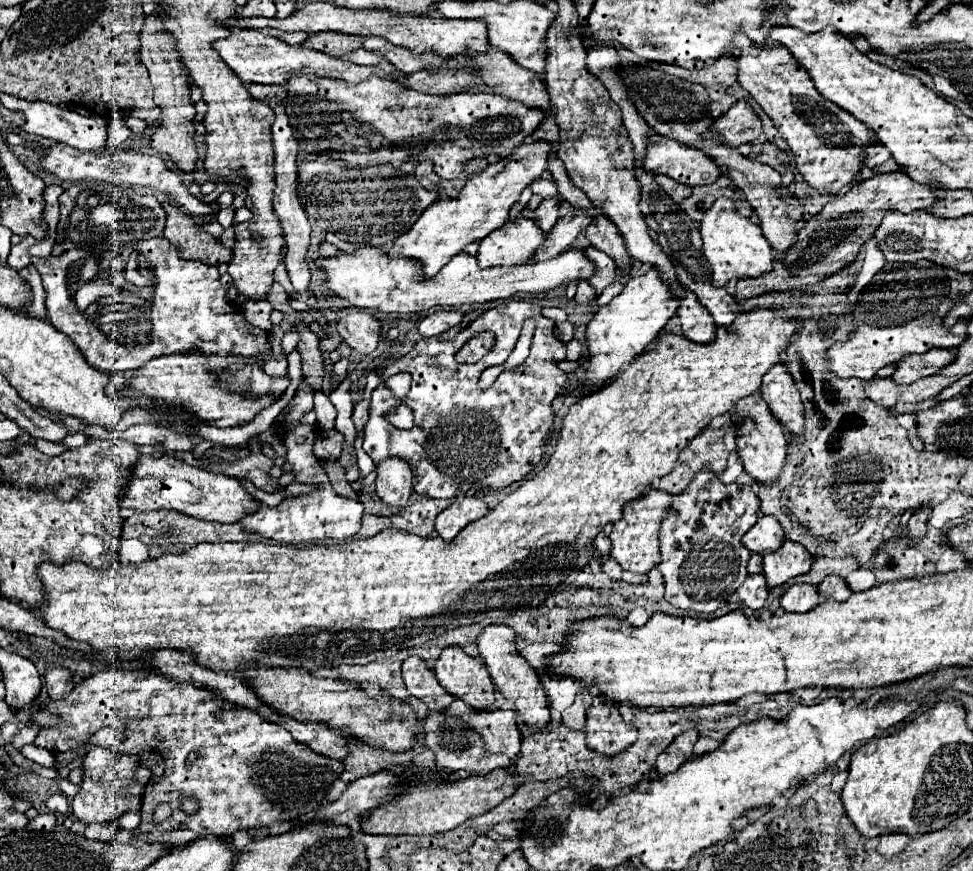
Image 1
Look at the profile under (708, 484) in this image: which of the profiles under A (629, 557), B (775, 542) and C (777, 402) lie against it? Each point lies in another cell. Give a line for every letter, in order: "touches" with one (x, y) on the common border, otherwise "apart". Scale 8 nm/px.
A: touches (658, 531)
B: touches (745, 533)
C: apart

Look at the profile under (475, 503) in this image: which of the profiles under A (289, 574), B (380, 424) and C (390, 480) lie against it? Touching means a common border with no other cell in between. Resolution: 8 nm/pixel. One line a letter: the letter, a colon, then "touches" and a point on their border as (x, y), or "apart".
A: touches (462, 529)
B: touches (463, 494)
C: apart

